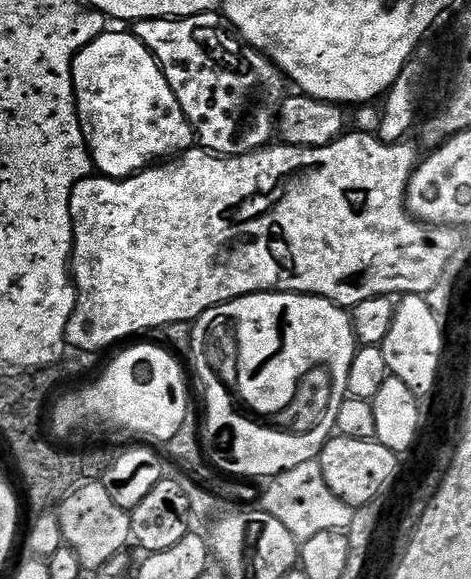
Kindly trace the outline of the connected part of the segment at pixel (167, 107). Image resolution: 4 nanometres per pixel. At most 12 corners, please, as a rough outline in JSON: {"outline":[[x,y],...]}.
{"outline":[[106,30],[74,58],[95,171],[126,180],[189,152],[156,56]]}

